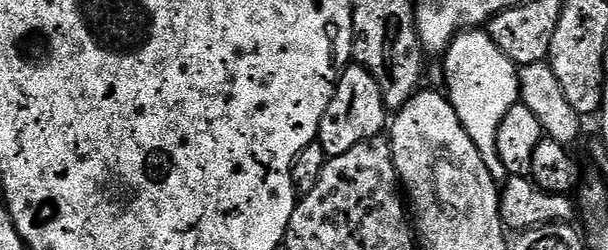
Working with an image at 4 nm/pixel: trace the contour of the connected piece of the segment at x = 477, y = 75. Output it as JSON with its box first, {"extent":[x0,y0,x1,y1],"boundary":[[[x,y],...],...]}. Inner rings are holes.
{"extent":[445,29,519,180],"boundary":[[[485,29],[464,30],[451,42],[445,52],[446,82],[450,85],[448,97],[456,108],[456,116],[460,116],[460,124],[464,124],[464,132],[472,136],[472,144],[480,152],[488,172],[496,180],[507,177],[504,164],[496,148],[496,136],[500,128],[500,120],[508,112],[508,108],[519,105],[518,74],[519,67],[490,39]]]}

